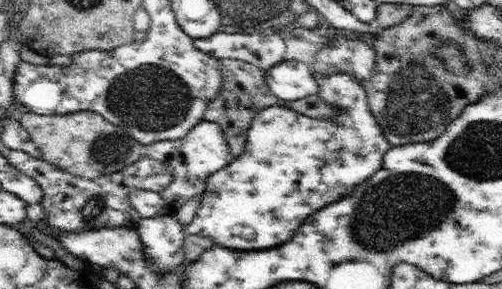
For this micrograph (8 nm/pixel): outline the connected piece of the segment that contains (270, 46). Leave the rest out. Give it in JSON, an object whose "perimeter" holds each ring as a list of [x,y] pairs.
{"perimeter":[[[216,33],[212,37],[194,39],[194,45],[220,60],[242,60],[260,69],[270,69],[286,56],[282,34],[246,35],[246,33]]]}

